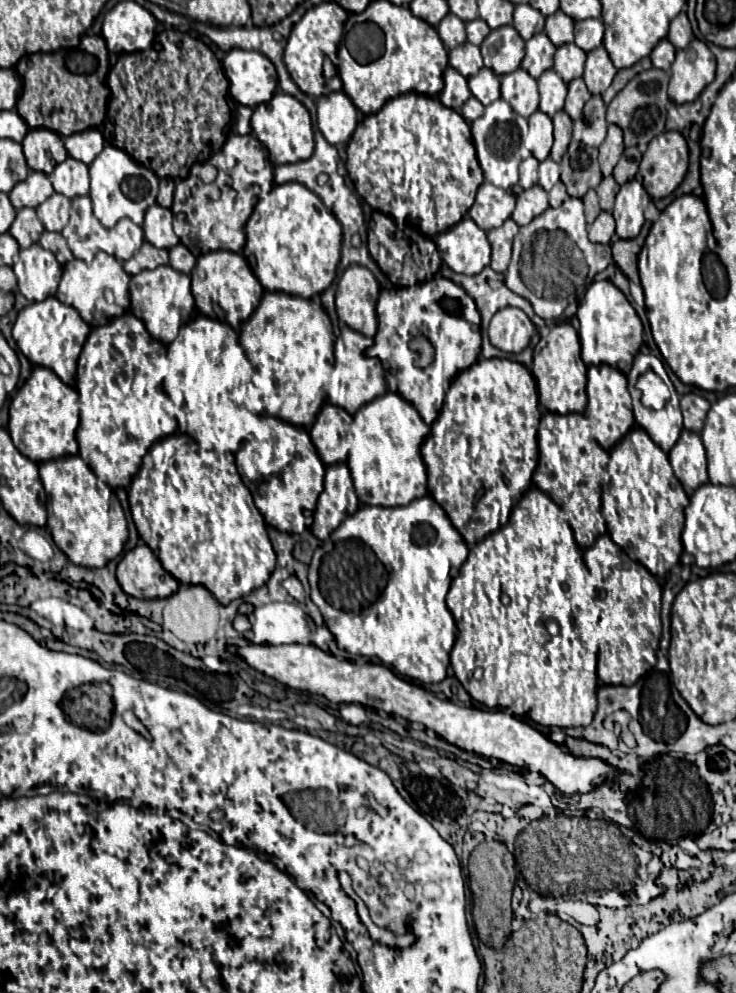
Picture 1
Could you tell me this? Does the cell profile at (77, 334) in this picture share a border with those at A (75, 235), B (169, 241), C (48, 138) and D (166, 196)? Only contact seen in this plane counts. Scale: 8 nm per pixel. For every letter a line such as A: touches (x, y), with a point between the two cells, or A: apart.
A: apart
B: apart
C: apart
D: apart

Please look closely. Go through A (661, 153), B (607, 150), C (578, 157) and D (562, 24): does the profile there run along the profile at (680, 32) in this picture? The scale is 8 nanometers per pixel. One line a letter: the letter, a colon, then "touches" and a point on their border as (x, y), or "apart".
A: apart
B: apart
C: apart
D: apart

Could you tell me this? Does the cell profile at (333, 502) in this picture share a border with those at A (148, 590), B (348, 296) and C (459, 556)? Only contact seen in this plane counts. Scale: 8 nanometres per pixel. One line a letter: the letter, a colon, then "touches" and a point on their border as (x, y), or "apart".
A: apart
B: apart
C: touches (340, 523)

